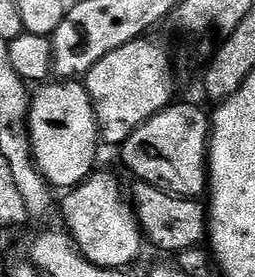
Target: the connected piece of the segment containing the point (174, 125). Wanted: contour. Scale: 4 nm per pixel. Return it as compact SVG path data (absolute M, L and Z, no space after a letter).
M166 106L157 116L137 127L123 141L121 153L127 170L140 182L160 186L178 198L198 199L209 190L207 151L211 137L211 119L208 111L195 106Z

